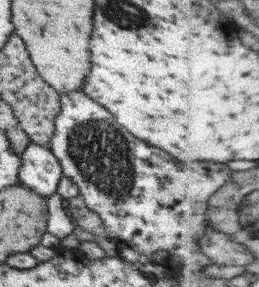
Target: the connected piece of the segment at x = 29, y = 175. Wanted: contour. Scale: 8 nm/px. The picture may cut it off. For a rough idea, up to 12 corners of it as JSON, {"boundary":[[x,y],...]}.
{"boundary":[[27,145],[20,183],[43,198],[56,192],[61,165],[49,148]]}

